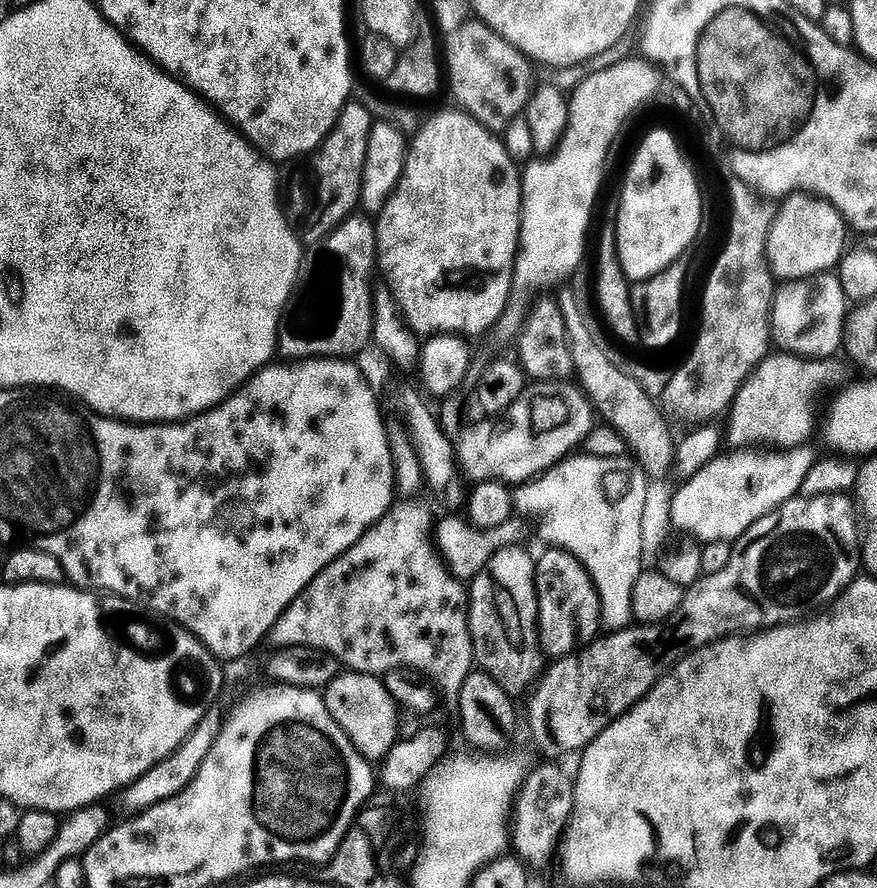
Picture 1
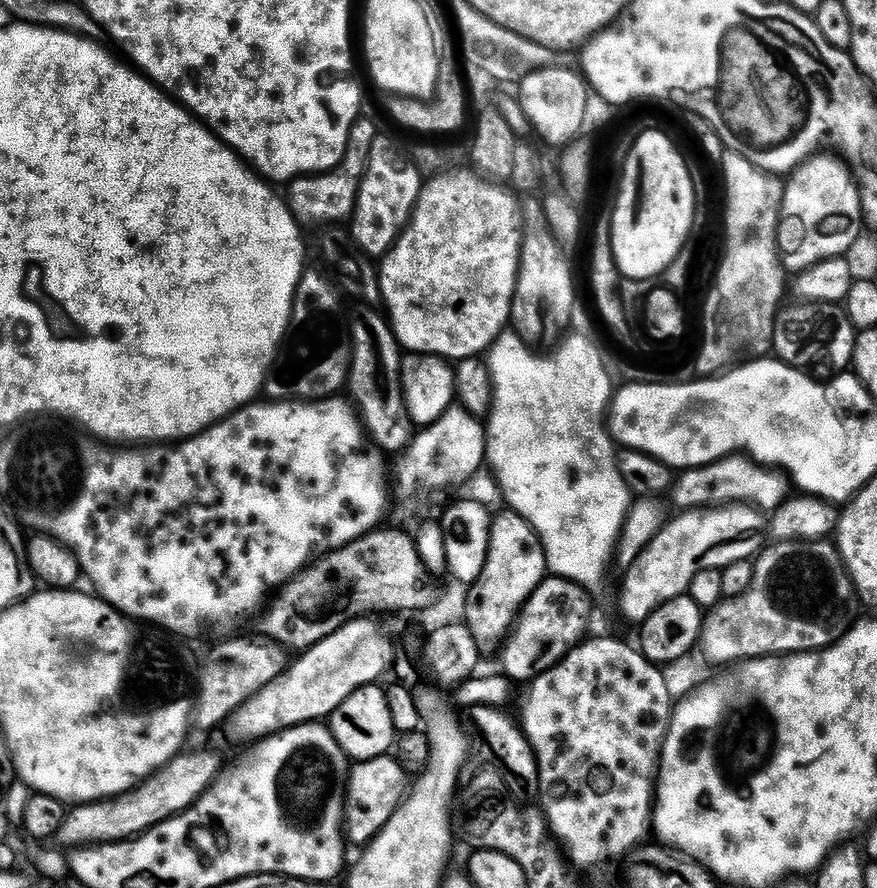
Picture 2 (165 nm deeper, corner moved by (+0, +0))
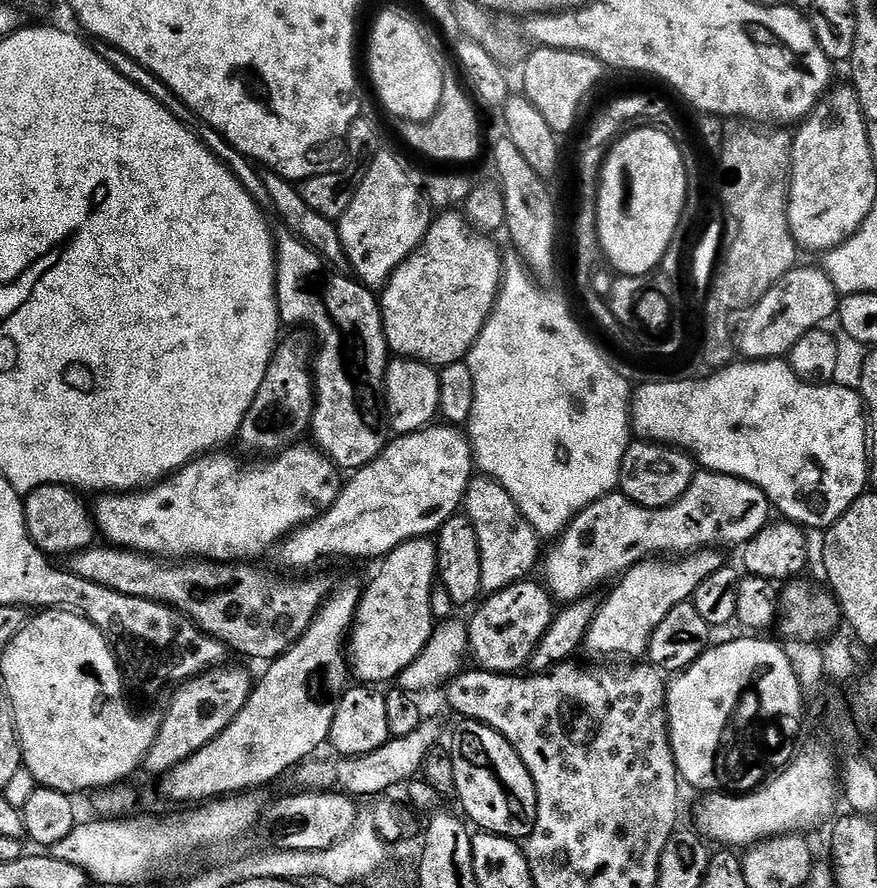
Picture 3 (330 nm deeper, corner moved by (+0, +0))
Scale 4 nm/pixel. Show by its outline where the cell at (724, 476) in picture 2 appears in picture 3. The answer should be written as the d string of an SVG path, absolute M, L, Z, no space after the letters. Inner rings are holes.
M707 470L697 471L696 477L690 482L690 490L686 490L686 494L682 494L682 498L678 498L678 502L674 502L668 508L643 508L641 504L634 503L629 496L624 495L623 492L617 490L610 492L608 495L602 497L600 500L595 500L590 506L583 508L578 515L576 515L571 524L555 537L552 549L545 551L542 556L542 568L544 564L544 577L542 577L543 583L546 585L549 593L557 601L562 600L565 605L572 604L576 600L582 600L584 597L591 597L595 588L603 586L607 580L610 582L620 578L624 573L634 567L636 564L640 564L649 558L683 558L691 553L699 552L701 549L723 549L723 544L737 544L737 546L743 546L748 541L754 539L763 528L770 523L770 505L768 502L768 495L764 493L758 486L754 486L750 482L745 480L739 480L736 476L727 476L721 472L709 472Z

